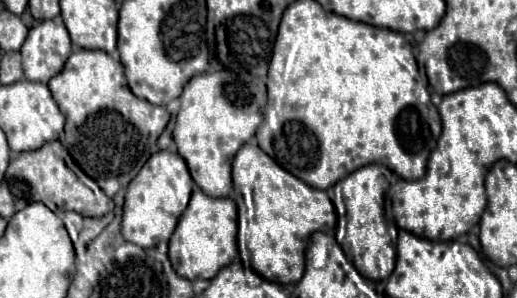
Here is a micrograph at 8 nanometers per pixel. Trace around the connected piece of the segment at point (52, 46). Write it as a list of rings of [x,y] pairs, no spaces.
[[[41,21],[29,29],[29,35],[21,47],[23,73],[31,81],[49,83],[49,79],[63,69],[69,55],[71,39],[63,27],[63,21]]]

